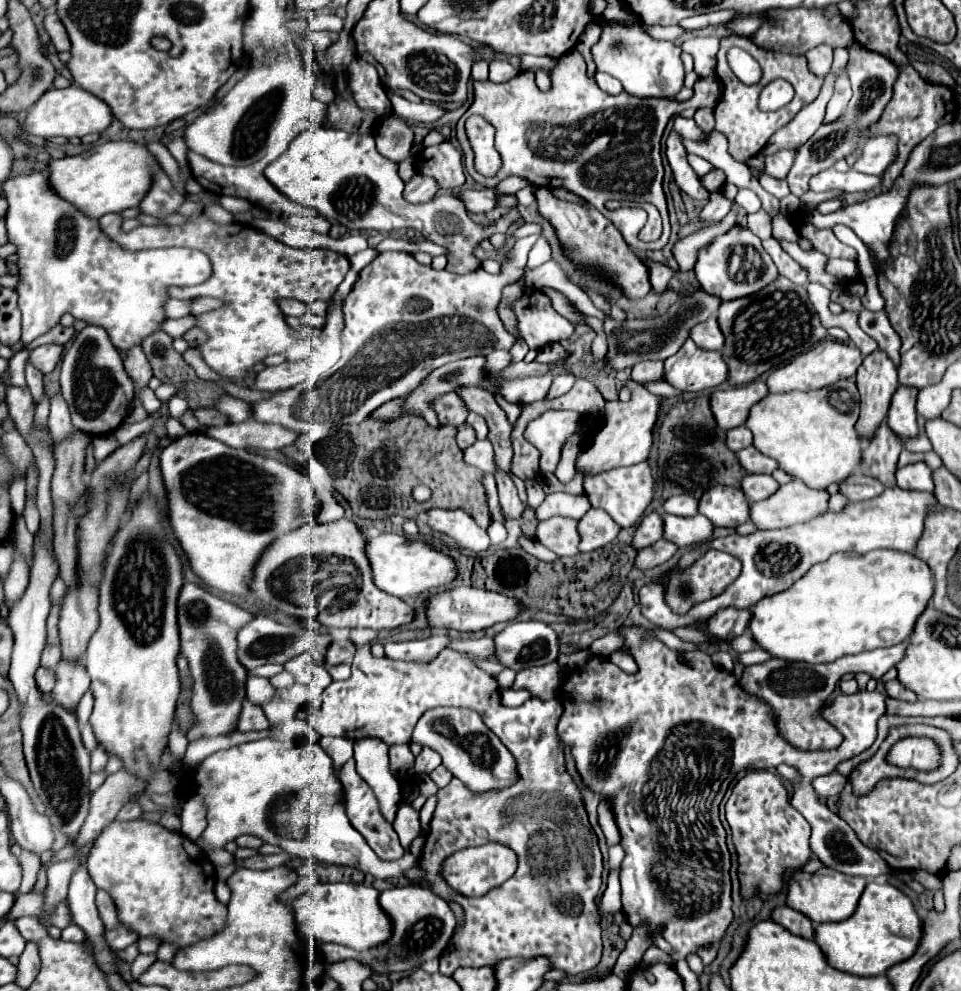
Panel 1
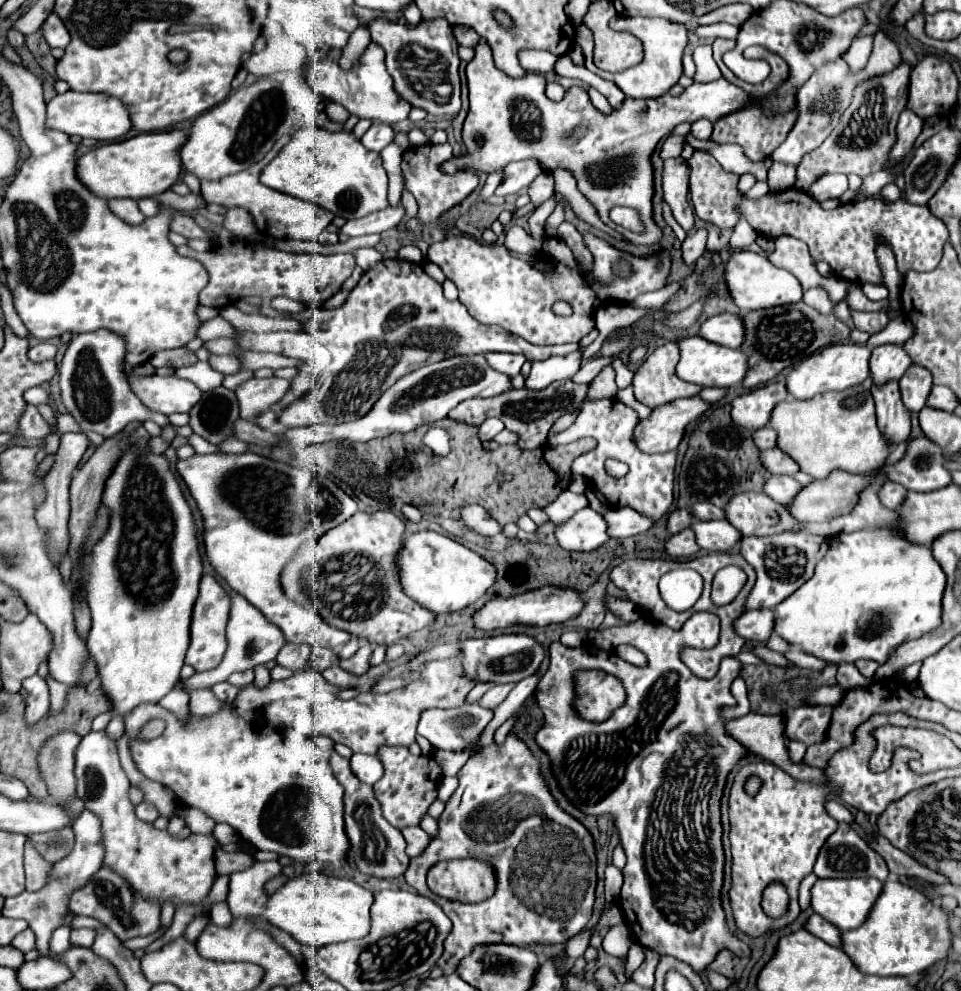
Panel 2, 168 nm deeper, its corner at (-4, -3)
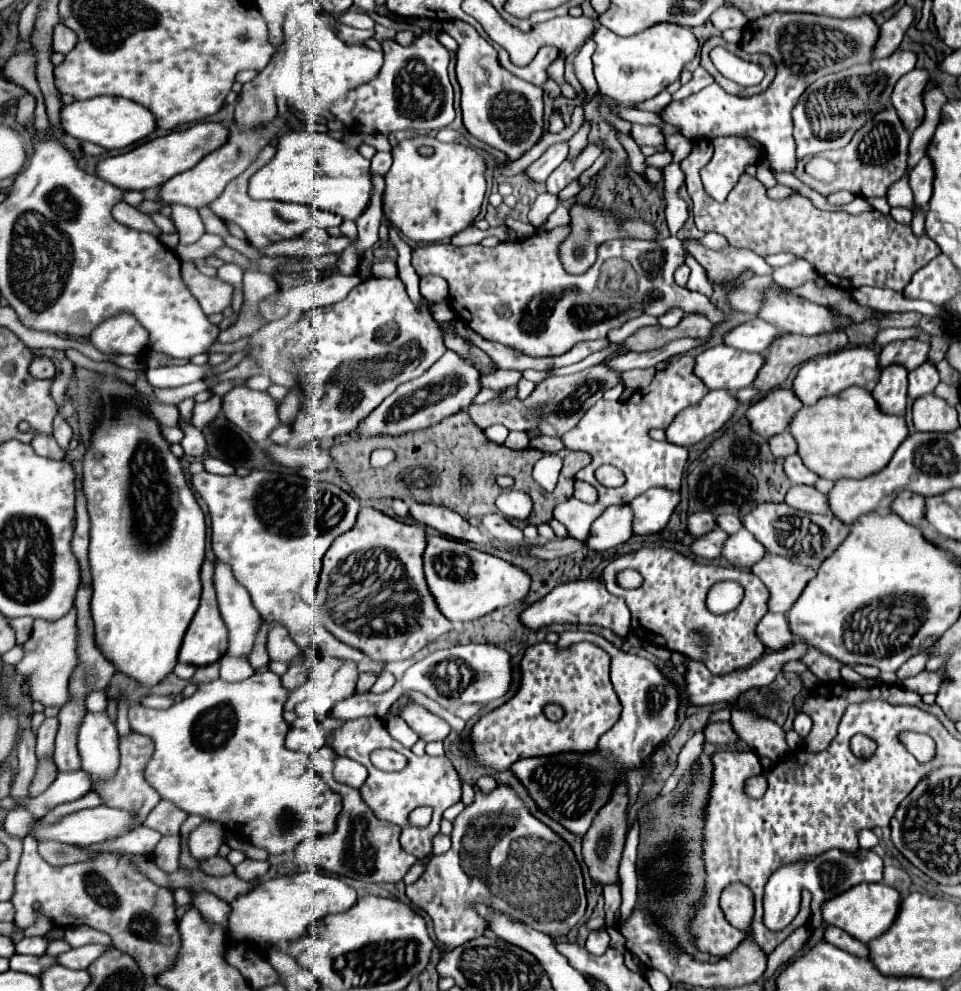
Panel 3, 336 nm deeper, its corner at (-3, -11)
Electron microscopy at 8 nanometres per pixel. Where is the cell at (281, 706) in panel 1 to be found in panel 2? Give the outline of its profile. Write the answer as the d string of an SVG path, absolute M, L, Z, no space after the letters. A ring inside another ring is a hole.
M256 667L254 673L256 673L254 685L256 685L258 689L266 689L266 687L270 685L270 671L268 671L266 667Z

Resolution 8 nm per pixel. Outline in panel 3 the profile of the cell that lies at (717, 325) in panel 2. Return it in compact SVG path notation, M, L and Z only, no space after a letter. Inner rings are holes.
M753 319L735 327L729 335L725 335L725 343L743 351L763 353L779 337L779 333L783 333L779 331L779 327L763 319Z

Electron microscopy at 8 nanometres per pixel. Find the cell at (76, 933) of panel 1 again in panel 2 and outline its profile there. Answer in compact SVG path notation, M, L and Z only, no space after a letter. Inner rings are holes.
M72 929L70 943L80 947L90 947L94 943L94 929Z

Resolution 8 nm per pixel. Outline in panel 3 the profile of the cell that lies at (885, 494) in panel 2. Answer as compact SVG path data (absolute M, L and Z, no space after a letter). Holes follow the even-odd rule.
M901 491L891 505L891 511L895 511L907 523L919 525L925 519L925 499L913 491Z

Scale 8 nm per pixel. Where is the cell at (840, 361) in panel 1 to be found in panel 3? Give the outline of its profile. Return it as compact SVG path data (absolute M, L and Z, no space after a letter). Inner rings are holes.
M851 347L851 349L841 349L837 353L807 361L799 369L793 381L793 391L803 405L815 405L821 397L839 393L851 385L859 385L867 391L873 391L879 381L879 375L881 375L881 367L879 367L877 351L873 347Z

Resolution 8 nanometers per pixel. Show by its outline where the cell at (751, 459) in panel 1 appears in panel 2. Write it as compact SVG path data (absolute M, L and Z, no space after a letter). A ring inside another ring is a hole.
M778 447L760 451L760 463L764 463L766 471L772 475L794 475L798 471L798 465Z

